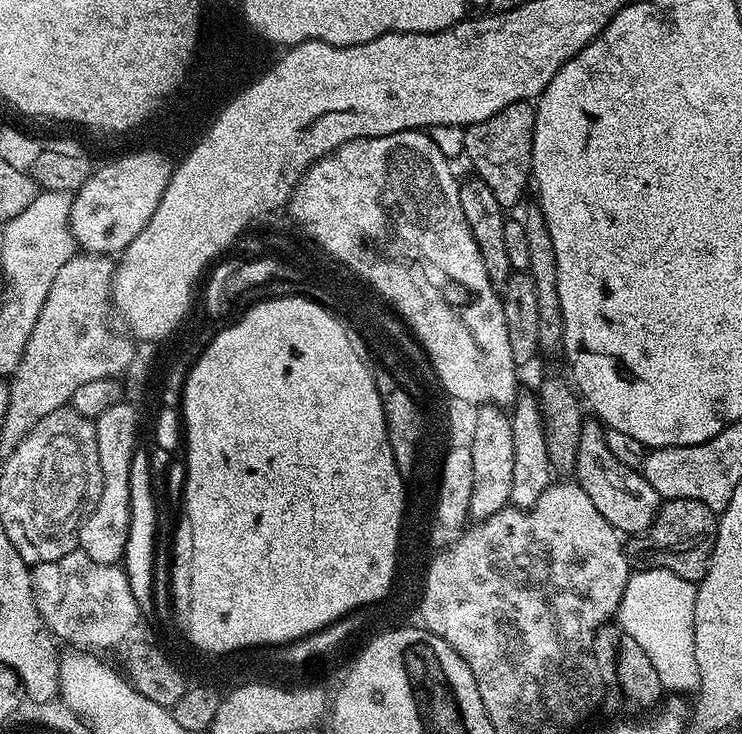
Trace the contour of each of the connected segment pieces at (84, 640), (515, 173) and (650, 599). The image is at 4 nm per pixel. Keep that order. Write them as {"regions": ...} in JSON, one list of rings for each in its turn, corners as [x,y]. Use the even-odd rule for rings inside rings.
{"regions":[[[[79,550],[66,554],[54,562],[35,565],[32,568],[32,589],[36,595],[36,608],[44,619],[45,628],[57,641],[65,640],[68,646],[75,646],[80,650],[112,648],[120,643],[123,645],[129,639],[127,636],[135,630],[136,623],[140,624],[142,620],[123,567],[120,564],[94,562],[94,558]]],[[[519,100],[510,106],[506,106],[498,114],[486,118],[477,124],[469,124],[464,128],[464,156],[472,163],[475,175],[486,186],[490,186],[494,198],[506,210],[512,207],[524,196],[524,191],[529,191],[530,177],[532,175],[532,135],[534,134],[534,122],[536,121],[536,105],[527,100]]],[[[643,568],[633,571],[626,582],[626,590],[622,594],[618,623],[621,628],[642,646],[646,658],[650,658],[655,672],[658,674],[658,682],[672,694],[695,693],[700,686],[698,674],[698,658],[694,658],[694,602],[696,601],[697,585],[685,577],[671,573],[670,570],[658,568]]]]}

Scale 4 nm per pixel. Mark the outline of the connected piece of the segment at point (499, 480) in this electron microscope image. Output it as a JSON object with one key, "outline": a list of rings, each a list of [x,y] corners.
{"outline":[[[480,406],[475,409],[472,441],[467,445],[474,462],[474,486],[470,490],[469,517],[485,520],[490,514],[509,507],[510,485],[514,483],[514,430],[512,417],[503,407]]]}

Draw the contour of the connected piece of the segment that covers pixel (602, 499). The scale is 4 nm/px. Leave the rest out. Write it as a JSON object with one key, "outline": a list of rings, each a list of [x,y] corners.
{"outline":[[[595,418],[585,419],[582,434],[578,438],[578,454],[576,455],[575,483],[579,484],[586,494],[590,494],[590,502],[594,502],[598,514],[610,522],[617,532],[627,534],[643,534],[651,529],[656,513],[659,512],[662,497],[646,482],[646,478],[637,469],[626,466],[610,454],[610,446],[606,446],[605,425]]]}

